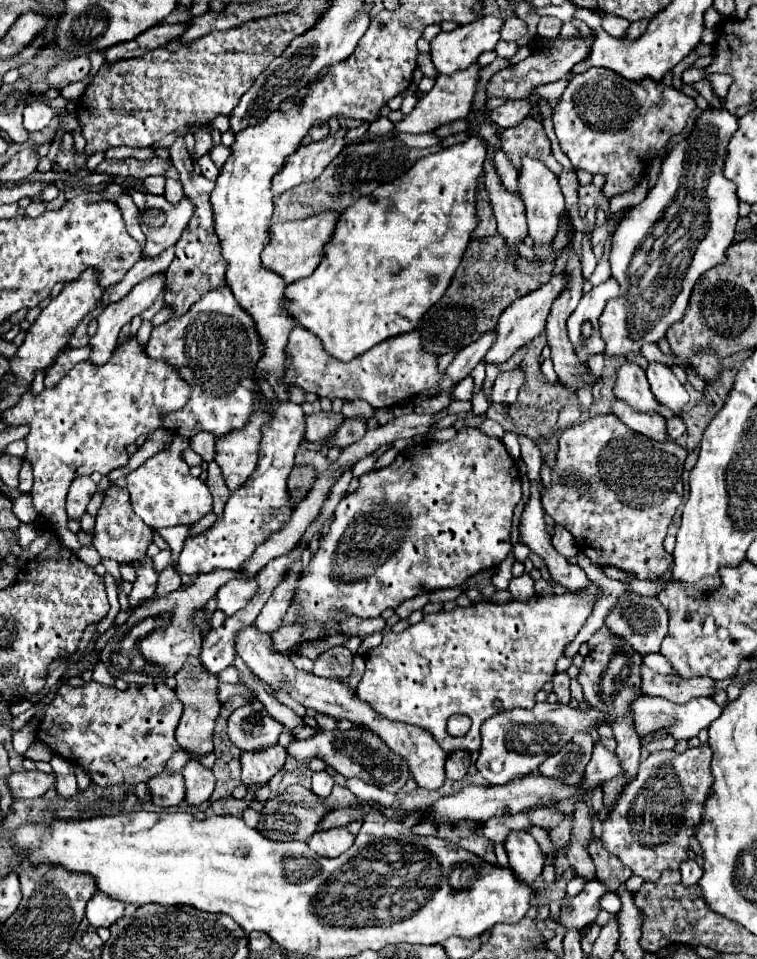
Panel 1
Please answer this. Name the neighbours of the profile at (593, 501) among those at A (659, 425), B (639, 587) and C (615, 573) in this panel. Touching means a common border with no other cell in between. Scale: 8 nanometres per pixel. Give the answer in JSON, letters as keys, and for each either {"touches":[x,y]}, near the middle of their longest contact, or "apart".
{"A":{"touches":[636,431]},"B":{"touches":[654,581]},"C":{"touches":[621,569]}}

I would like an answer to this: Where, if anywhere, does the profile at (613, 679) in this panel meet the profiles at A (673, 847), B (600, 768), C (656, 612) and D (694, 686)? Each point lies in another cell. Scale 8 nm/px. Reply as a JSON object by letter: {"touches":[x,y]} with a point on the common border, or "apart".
{"A":{"touches":[625,787]},"B":{"touches":[620,769]},"C":{"touches":[627,643]},"D":{"touches":[640,678]}}

